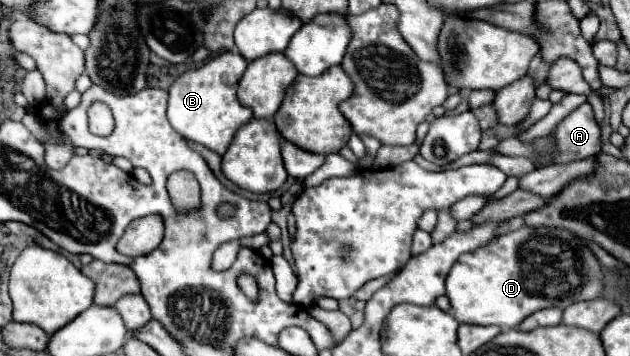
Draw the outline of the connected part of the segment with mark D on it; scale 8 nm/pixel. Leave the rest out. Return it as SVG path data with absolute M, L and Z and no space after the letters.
M522 227L512 233L494 237L484 247L460 255L446 279L446 297L452 305L450 313L458 319L458 323L498 325L504 329L516 329L528 315L546 307L566 309L576 301L598 299L602 291L604 273L588 243L558 227Z

